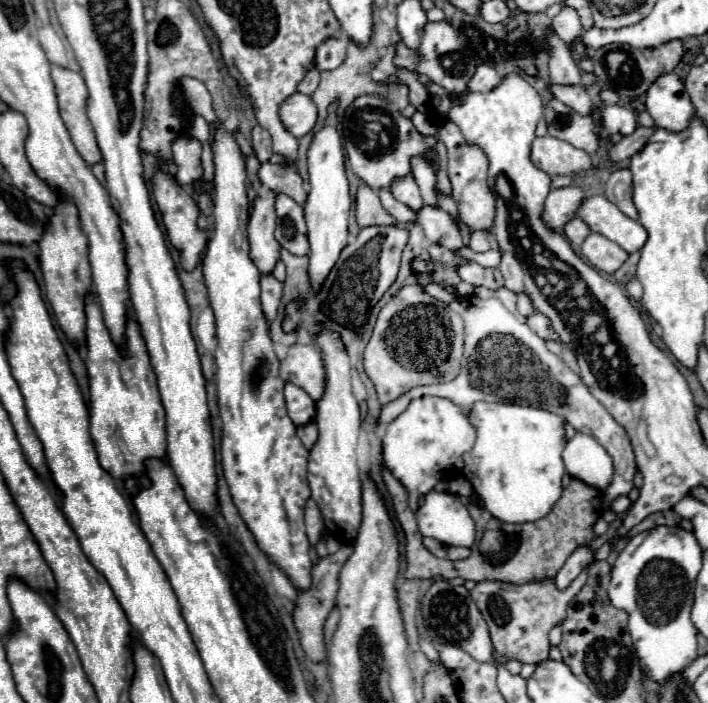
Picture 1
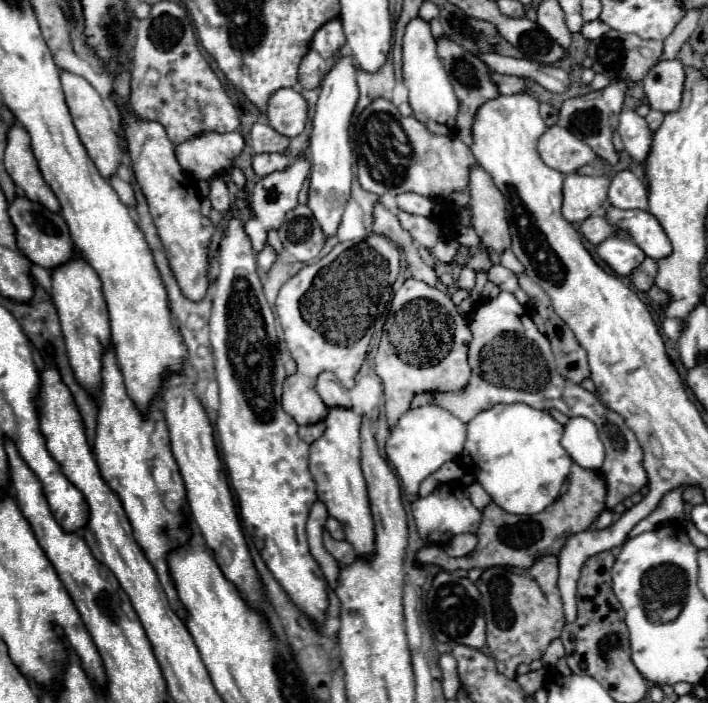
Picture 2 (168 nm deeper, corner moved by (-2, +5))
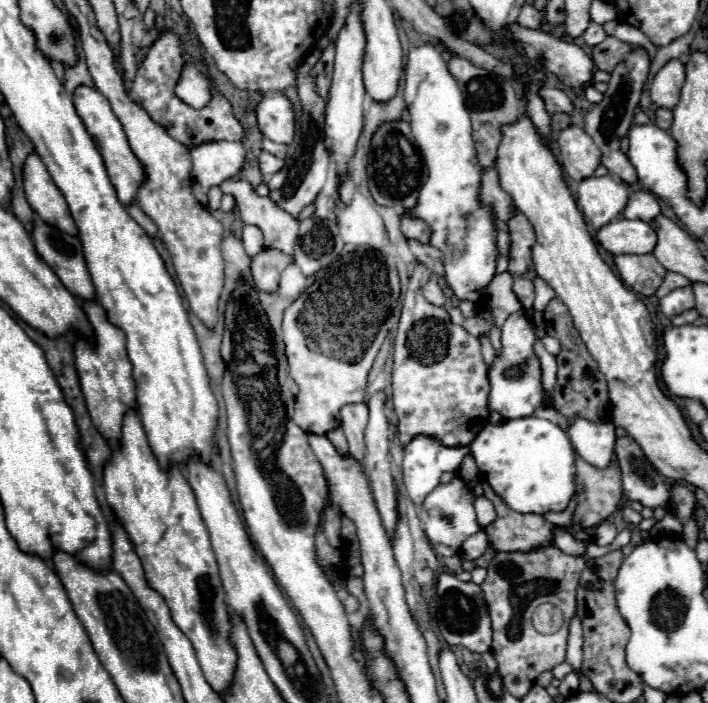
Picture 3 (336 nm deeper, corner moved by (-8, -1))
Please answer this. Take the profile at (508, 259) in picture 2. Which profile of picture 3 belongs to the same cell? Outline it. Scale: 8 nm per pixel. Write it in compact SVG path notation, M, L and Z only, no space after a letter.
M534 277L532 283L534 283L534 289L536 289L534 311L544 311L546 305L548 305L548 301L554 297L554 291L552 291L552 287L550 287L546 281L542 281L540 277Z

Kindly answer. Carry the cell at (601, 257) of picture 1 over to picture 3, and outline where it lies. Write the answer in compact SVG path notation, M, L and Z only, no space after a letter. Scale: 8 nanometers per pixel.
M616 255L614 263L620 271L622 281L632 287L640 295L654 295L660 287L666 269L656 261L656 257L648 255Z

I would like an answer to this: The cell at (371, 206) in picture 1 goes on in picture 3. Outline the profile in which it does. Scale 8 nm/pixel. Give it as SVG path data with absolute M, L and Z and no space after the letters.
M430 279L430 281L424 285L422 291L424 291L424 297L426 297L432 305L444 305L446 297L444 297L444 293L442 293L442 289L440 289L440 285L438 285L436 279Z

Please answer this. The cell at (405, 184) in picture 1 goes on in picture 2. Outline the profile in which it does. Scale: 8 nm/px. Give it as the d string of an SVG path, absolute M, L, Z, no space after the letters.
M402 193L396 197L396 203L398 203L398 209L400 211L406 211L410 215L422 215L422 217L432 217L432 201L422 197L422 195L416 195L416 193Z

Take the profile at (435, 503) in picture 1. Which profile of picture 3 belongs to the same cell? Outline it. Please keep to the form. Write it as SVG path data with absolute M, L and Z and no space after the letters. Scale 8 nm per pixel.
M456 477L454 481L446 485L438 485L422 503L420 507L420 521L424 525L424 533L430 539L436 555L452 557L460 551L460 545L474 533L478 533L482 527L478 525L476 511L474 511L474 495L468 491L466 483Z

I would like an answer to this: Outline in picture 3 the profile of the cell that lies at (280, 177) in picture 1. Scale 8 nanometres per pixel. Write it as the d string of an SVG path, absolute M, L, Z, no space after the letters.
M264 151L260 153L258 163L260 163L260 171L262 171L264 177L270 177L270 175L278 173L284 167L284 159L278 159L278 157L274 157L270 153L264 153Z

